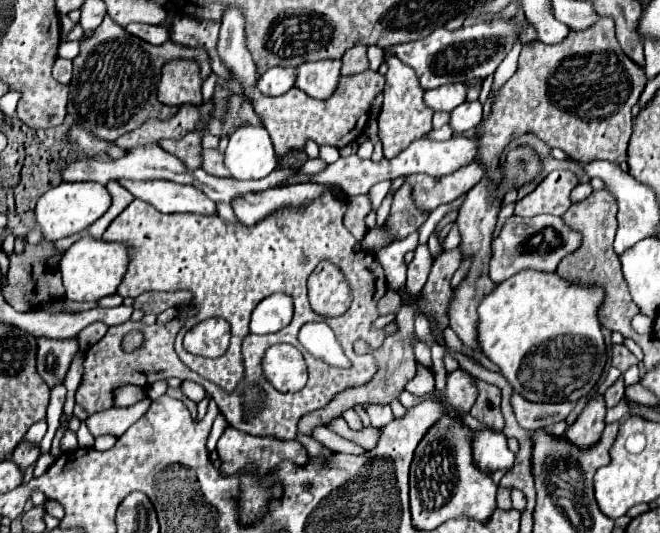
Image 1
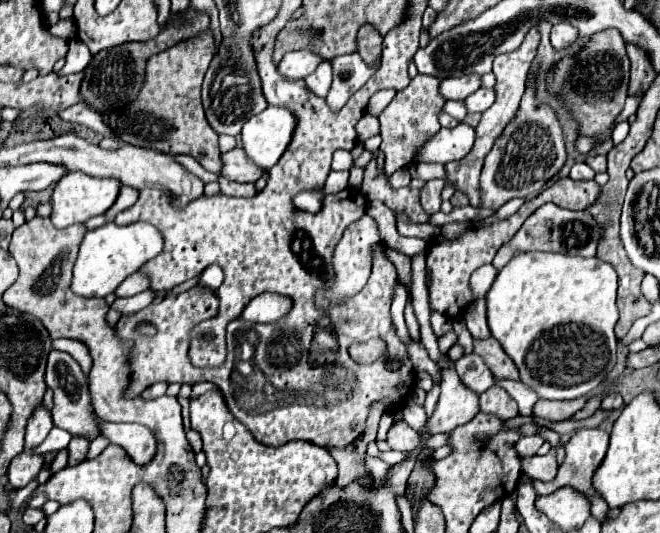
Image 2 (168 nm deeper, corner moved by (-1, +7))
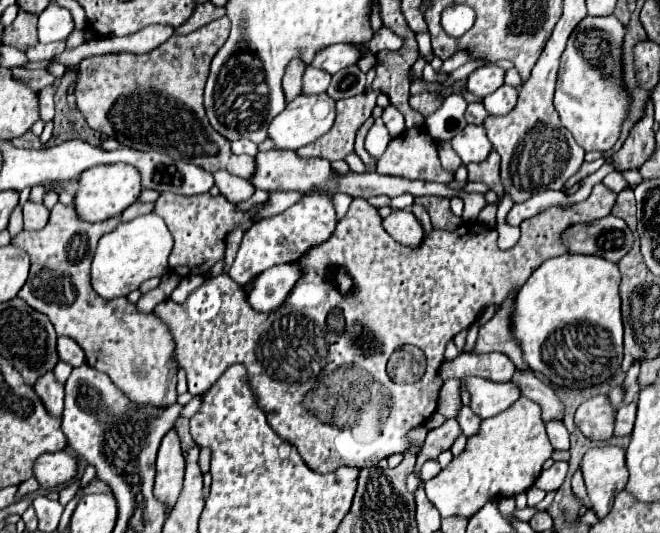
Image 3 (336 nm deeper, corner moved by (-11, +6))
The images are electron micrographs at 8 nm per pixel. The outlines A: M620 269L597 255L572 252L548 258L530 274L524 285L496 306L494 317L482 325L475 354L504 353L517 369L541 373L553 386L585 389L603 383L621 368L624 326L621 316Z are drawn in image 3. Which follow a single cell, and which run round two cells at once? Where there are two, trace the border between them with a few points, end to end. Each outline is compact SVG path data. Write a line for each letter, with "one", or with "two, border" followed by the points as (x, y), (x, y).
A: two, border (516, 291), (512, 312), (512, 336), (520, 345), (520, 353), (529, 367)

